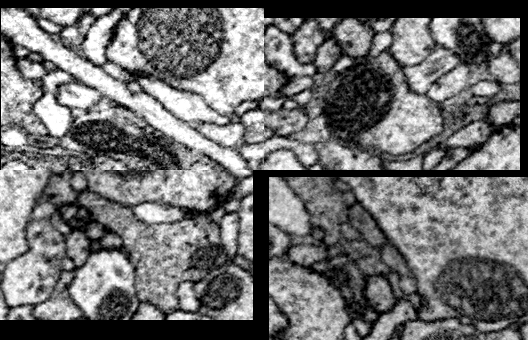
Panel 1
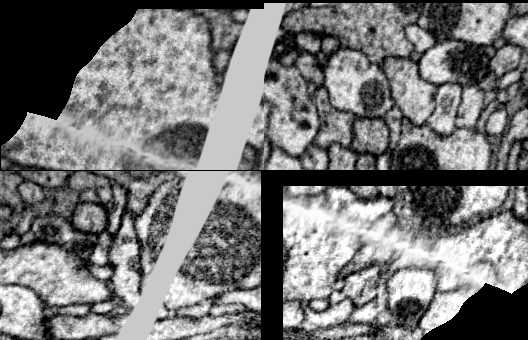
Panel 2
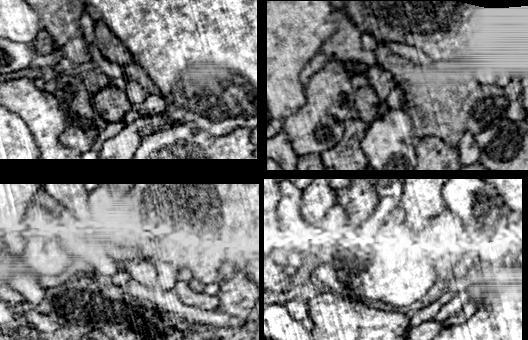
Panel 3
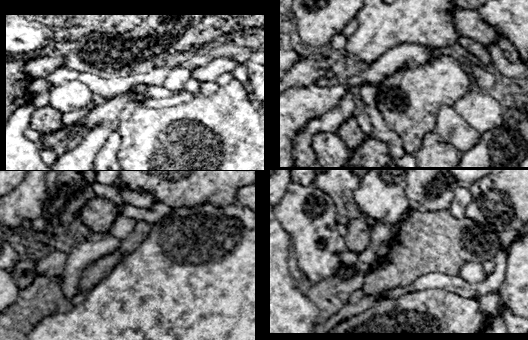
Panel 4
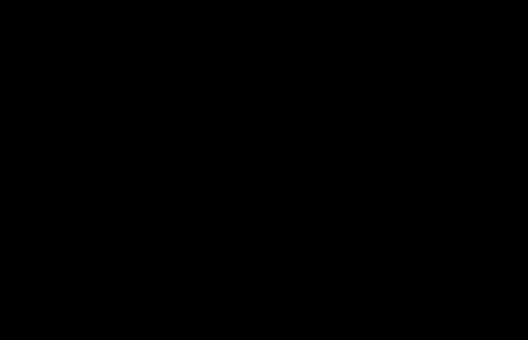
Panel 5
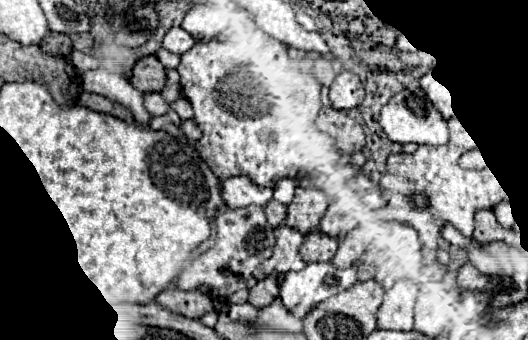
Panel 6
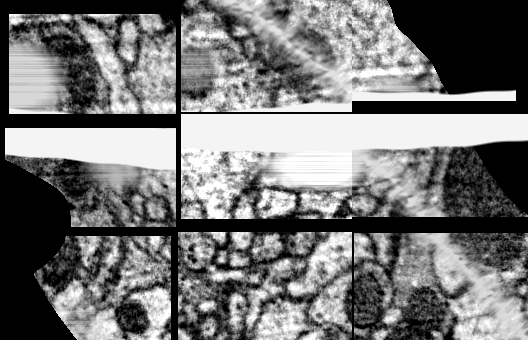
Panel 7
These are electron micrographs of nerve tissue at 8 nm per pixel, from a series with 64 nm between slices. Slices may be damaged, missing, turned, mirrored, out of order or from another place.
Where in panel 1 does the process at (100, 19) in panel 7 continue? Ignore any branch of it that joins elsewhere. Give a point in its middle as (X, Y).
(75, 95)

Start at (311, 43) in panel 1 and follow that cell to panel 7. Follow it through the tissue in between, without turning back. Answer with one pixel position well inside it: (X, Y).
(272, 203)

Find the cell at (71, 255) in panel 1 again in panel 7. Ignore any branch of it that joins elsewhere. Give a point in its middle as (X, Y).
(361, 205)

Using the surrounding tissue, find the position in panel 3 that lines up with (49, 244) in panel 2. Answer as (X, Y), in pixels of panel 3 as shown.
(64, 101)

